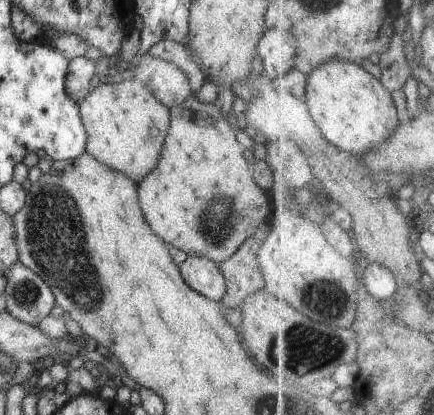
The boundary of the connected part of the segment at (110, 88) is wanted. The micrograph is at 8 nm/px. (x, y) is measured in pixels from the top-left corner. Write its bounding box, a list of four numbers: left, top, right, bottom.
[79,78,170,182]

